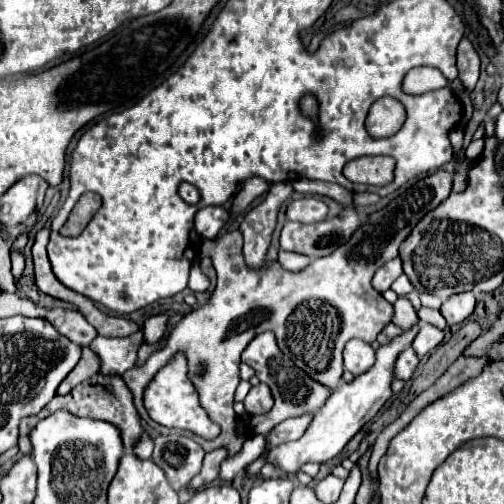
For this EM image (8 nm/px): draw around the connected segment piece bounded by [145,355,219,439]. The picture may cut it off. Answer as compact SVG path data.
M177 355L167 367L155 375L155 379L147 385L145 391L145 409L149 417L165 427L179 427L179 429L189 429L205 439L213 439L219 435L219 425L213 425L211 419L207 419L207 413L203 407L199 407L199 397L195 395L195 387L187 379L187 361L183 355Z

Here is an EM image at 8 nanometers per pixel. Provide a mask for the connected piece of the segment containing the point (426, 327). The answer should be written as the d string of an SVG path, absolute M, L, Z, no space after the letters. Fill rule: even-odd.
M421 323L421 329L419 329L419 333L417 333L415 341L413 341L413 347L415 347L417 355L423 357L429 351L433 351L443 341L443 335L445 333L441 329L437 329L437 327L429 325L429 323Z

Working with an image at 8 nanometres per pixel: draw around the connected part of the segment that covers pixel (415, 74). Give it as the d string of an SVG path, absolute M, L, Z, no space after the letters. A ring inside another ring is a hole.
M415 67L405 75L403 81L403 89L411 95L421 95L441 87L451 87L456 93L463 92L463 85L459 79L448 81L441 75L439 69L433 67Z

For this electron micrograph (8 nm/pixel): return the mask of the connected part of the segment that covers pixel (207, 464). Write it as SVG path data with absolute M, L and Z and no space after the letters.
M215 449L215 451L207 453L203 459L203 469L189 483L189 491L197 491L197 489L213 483L219 477L219 465L225 457L227 457L227 449Z

